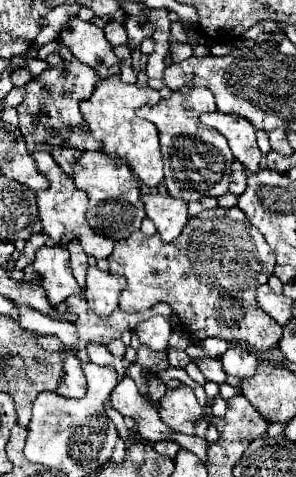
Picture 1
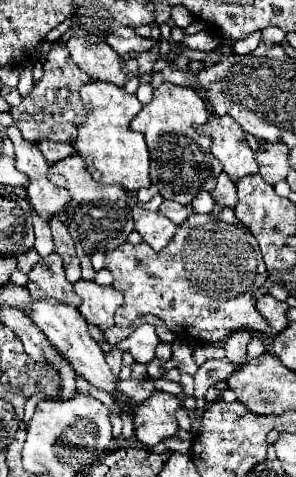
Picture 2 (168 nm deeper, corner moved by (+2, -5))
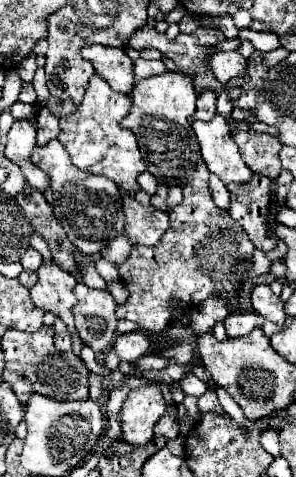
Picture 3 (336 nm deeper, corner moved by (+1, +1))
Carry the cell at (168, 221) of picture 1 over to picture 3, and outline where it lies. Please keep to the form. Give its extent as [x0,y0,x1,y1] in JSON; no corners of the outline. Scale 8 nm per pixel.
[124,196,168,246]

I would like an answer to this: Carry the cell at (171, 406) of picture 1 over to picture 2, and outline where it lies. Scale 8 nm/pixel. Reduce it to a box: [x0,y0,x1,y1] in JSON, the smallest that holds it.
[133,392,179,448]

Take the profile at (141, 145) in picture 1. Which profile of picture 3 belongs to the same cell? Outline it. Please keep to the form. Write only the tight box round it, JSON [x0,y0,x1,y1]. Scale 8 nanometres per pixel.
[58,74,146,192]

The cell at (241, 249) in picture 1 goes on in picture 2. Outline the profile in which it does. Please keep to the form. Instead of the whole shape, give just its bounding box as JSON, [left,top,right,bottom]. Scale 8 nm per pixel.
[105,204,273,344]

